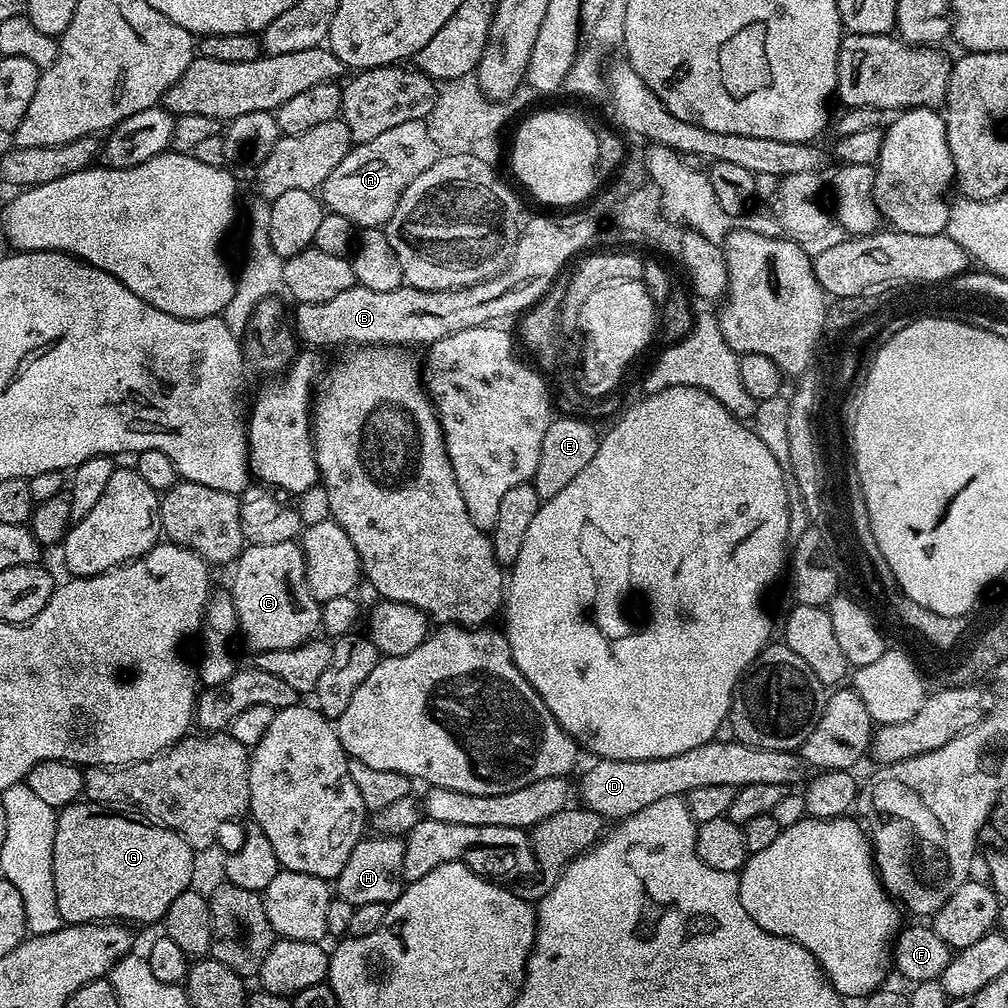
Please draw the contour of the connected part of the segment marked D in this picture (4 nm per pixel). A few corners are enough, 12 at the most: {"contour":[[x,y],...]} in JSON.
{"contour":[[717,738],[601,760],[578,800],[608,822],[698,786],[796,786],[795,751]]}

